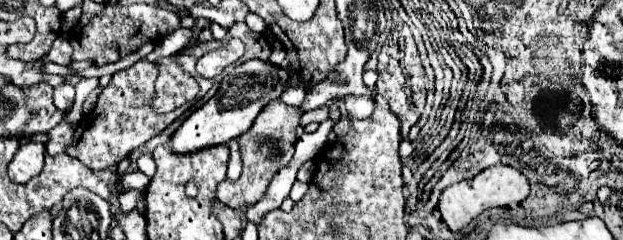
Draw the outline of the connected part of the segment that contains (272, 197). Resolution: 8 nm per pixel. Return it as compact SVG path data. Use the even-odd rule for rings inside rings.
M292 158L288 166L284 166L282 170L278 170L278 174L276 174L276 176L272 178L272 182L270 182L270 188L268 188L266 196L264 196L258 204L254 204L254 206L250 206L250 208L246 210L246 218L248 218L250 222L258 224L258 220L262 218L262 214L280 208L282 200L290 194L290 188L292 188L292 184L296 182L296 172L298 172L298 168L300 168L304 162L306 162L304 158Z

